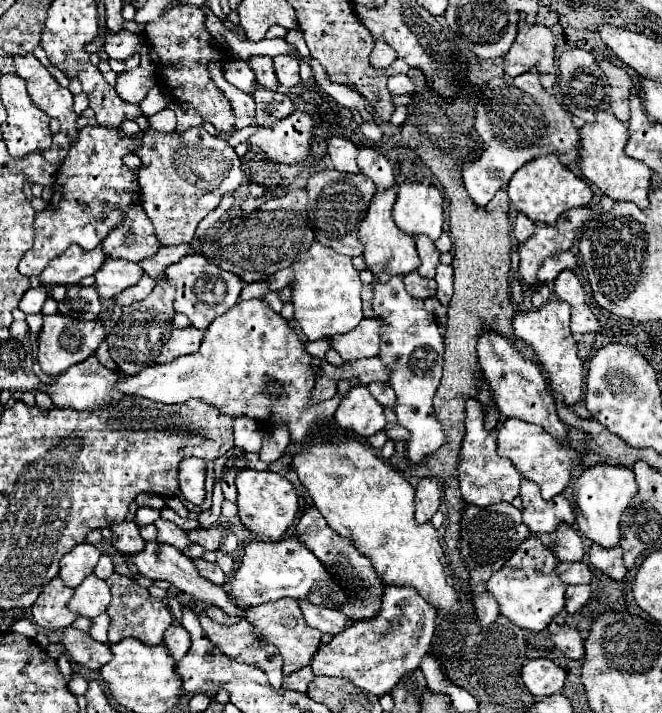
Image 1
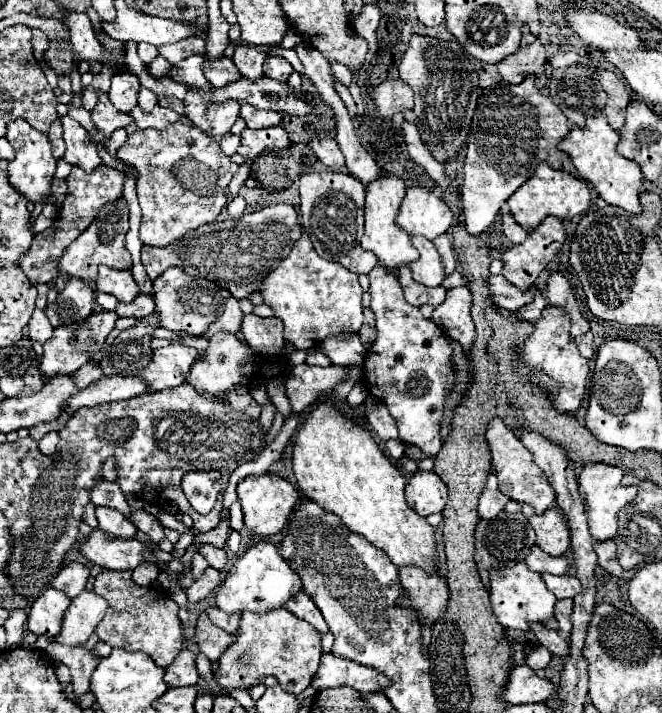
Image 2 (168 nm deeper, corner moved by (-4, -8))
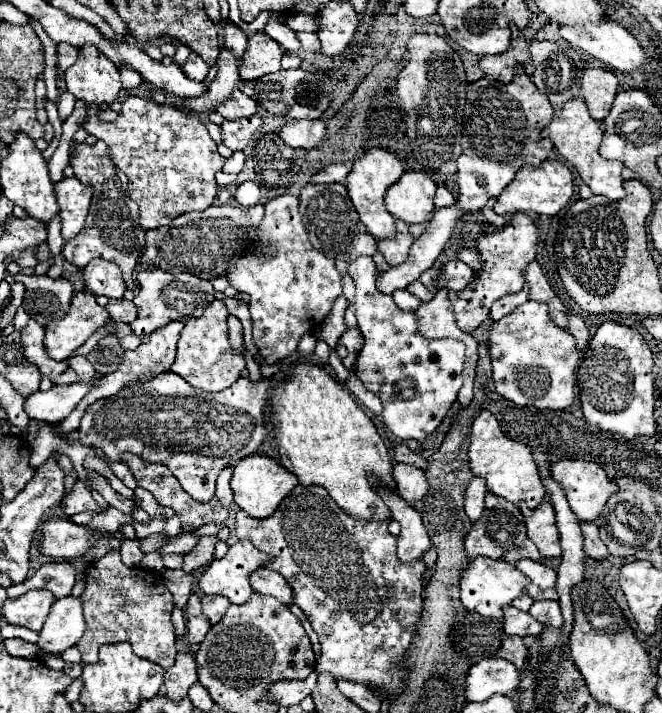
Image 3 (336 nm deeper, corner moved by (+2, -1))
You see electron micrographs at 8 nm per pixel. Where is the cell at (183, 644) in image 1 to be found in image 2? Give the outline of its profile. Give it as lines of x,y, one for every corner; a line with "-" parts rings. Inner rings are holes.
183,648
173,664
165,670
165,682
169,686
191,686
197,684
199,676
197,676
197,668
195,668
195,656
191,650

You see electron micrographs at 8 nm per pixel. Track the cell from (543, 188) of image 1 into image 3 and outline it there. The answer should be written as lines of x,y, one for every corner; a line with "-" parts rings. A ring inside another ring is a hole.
543,161
539,167
525,165
517,171
515,179
503,189
497,197
495,211
499,215
515,215
515,213
537,213
537,215
557,215
573,197
573,175
561,161

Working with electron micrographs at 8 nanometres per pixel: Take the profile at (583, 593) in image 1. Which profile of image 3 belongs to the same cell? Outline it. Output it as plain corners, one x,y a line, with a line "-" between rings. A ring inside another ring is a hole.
535,601
531,605
529,613
543,625
551,625
551,627
563,625
563,615
561,615
557,601

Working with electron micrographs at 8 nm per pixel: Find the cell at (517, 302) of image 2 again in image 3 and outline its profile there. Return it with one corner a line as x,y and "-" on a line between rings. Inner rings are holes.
457,259
447,261
441,271
439,277
435,279
435,289
453,289
453,291
461,291
463,287
467,287
467,283
473,279
473,269

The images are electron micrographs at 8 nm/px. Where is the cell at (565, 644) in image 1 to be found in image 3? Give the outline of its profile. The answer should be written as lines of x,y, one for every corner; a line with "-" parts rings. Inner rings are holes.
511,605
503,607
503,631
507,635
519,635
519,637
527,637
527,635
539,635
539,631
543,629
543,625
539,621
535,621
529,613
523,613

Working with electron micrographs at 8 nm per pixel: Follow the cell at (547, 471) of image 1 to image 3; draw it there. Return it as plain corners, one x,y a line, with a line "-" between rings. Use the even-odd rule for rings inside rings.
481,411
477,419
473,421
471,445
469,445
469,467
473,475
479,475
485,479
487,491
507,501
515,501
515,503
527,501
529,509
535,509
545,497
545,487
541,483
539,469
537,469
531,449
523,443
509,439
501,431
495,415
489,411

